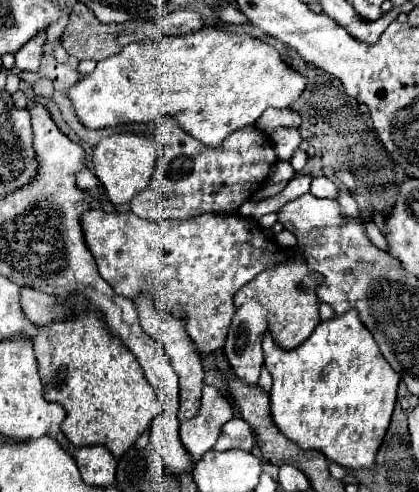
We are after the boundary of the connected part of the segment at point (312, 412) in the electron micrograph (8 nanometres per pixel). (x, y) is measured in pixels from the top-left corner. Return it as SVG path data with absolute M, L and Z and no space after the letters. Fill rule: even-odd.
M350 309L344 315L336 315L336 319L322 321L312 331L312 335L294 349L282 349L266 331L262 347L264 365L274 379L270 389L270 409L278 429L282 429L284 435L300 443L304 449L320 449L330 461L346 469L372 467L380 441L388 429L390 415L394 411L400 375L388 365L372 333L358 319L358 313Z

